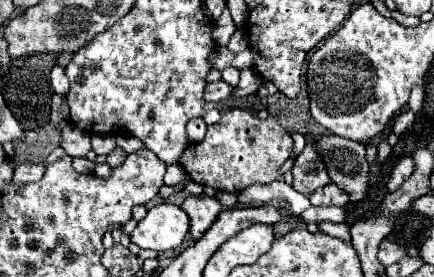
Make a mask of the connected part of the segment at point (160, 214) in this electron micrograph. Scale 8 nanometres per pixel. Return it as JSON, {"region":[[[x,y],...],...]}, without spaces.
{"region":[[[155,205],[147,211],[145,219],[137,223],[137,229],[131,233],[131,243],[155,251],[177,249],[189,233],[189,223],[189,215],[179,205]]]}

